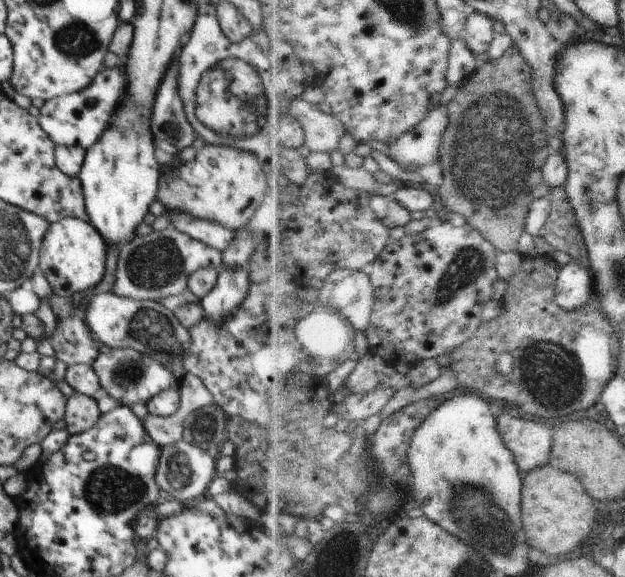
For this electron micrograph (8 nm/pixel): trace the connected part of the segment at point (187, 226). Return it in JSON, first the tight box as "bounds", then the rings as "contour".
{"bounds":[169,210,234,253],"contour":[[[172,210],[169,213],[171,225],[181,233],[202,241],[208,247],[224,253],[226,247],[234,241],[232,230],[223,227],[220,223],[194,218],[189,212]]]}

